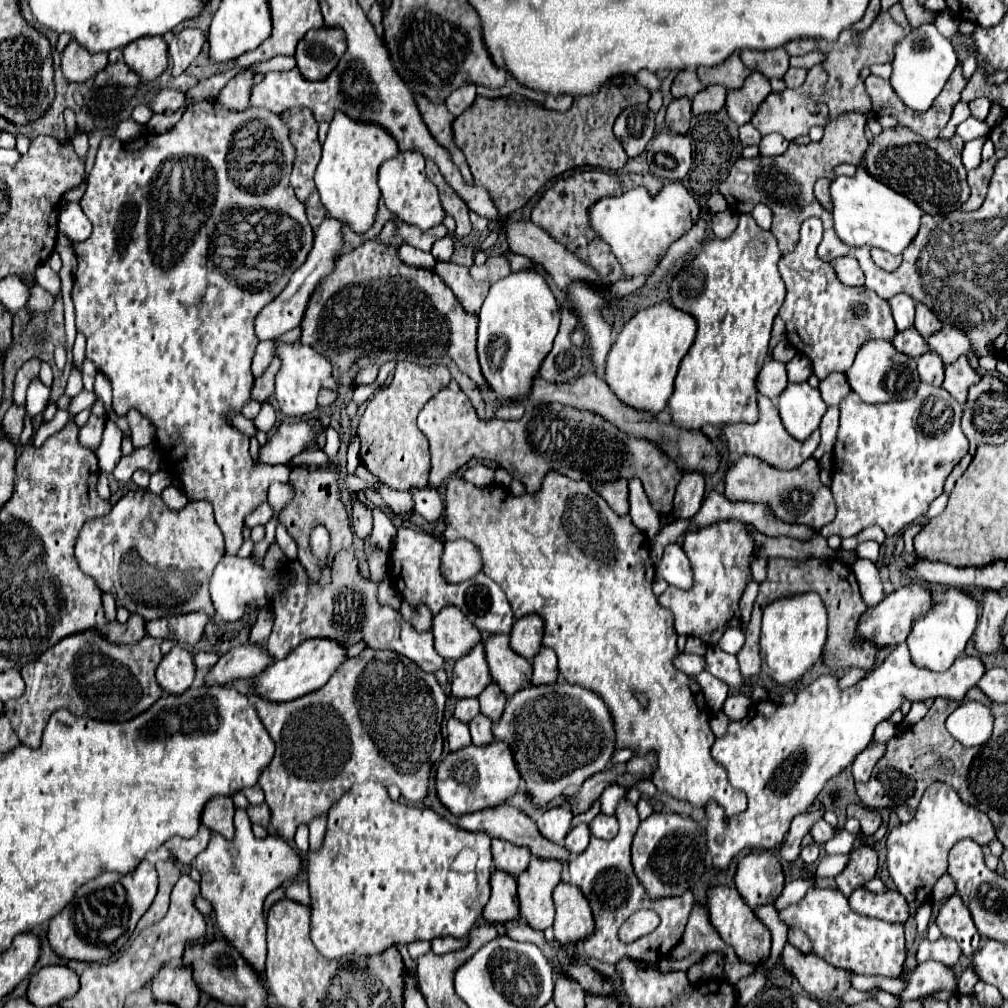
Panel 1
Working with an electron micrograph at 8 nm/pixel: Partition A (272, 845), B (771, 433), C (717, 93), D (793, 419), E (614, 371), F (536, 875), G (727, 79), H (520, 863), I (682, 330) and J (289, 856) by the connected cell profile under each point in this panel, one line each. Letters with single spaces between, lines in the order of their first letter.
A J
B
C
D
E I
F
G
H

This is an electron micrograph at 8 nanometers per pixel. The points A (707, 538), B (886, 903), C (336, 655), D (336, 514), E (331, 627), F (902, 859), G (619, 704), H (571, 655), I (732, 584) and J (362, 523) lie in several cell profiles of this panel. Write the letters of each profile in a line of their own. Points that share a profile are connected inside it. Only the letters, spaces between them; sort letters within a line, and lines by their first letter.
A I
B
C
D
E
F
G H
J

